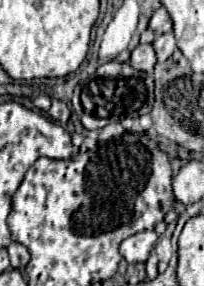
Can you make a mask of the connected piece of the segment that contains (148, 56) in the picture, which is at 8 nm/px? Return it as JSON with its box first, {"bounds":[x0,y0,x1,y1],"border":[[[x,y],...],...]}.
{"bounds":[130,44,156,74],"border":[[[140,44],[140,46],[132,52],[130,64],[132,64],[132,68],[136,68],[136,70],[142,70],[142,72],[152,74],[152,72],[154,72],[154,66],[156,66],[156,52],[154,52],[152,44]]]}

